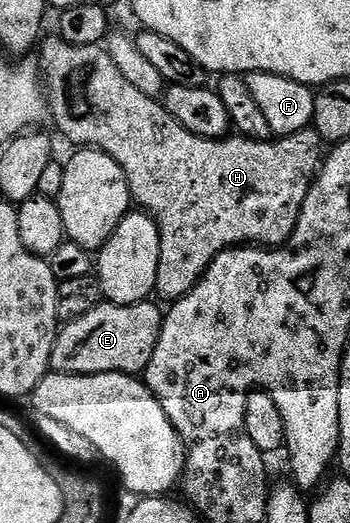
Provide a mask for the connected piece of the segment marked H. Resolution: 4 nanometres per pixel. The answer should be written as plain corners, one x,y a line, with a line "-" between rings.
58,36
46,38
37,50
37,66
45,87
49,118
72,142
72,147
100,150
121,164
121,172
125,172
125,180
131,189
132,203
149,215
159,229
161,256
155,285
158,297
166,300
185,297
198,284
209,263
223,250
248,244
279,248
287,242
325,157
325,143
314,128
284,138
275,136
269,142
242,136
193,136
193,132
181,128
181,124
169,116
159,98
150,98
145,92
133,88
133,84
121,76
117,64
113,64
113,56
109,56
102,45
74,46

